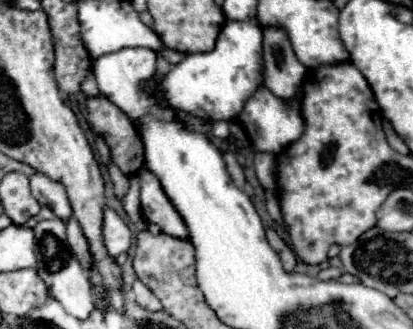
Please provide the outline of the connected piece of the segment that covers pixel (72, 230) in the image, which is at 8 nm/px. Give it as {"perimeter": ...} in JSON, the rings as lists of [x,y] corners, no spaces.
{"perimeter":[[[72,218],[72,220],[66,224],[66,228],[68,228],[68,244],[70,244],[70,248],[74,250],[80,266],[82,266],[84,270],[90,270],[90,268],[92,268],[92,254],[90,254],[88,240],[86,240],[80,224]]]}

